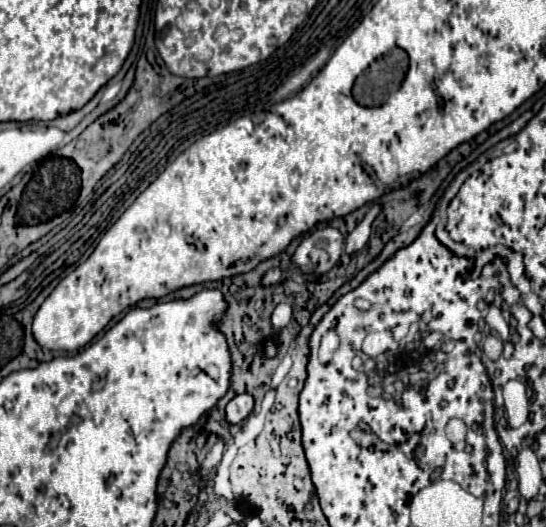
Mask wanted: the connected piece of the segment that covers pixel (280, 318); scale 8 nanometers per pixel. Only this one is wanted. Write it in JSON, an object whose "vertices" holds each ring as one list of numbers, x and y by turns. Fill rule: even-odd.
{"vertices":[[274,310,272,312,272,326,276,330,280,330,290,322,290,318,292,318,292,310]]}

